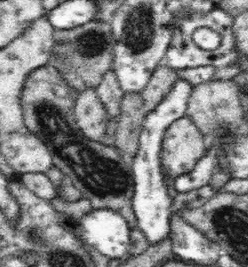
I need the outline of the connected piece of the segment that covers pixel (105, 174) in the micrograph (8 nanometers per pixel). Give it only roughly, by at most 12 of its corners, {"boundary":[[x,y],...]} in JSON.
{"boundary":[[53,65],[20,94],[24,125],[91,201],[133,230],[131,163],[73,114],[77,90]]}

